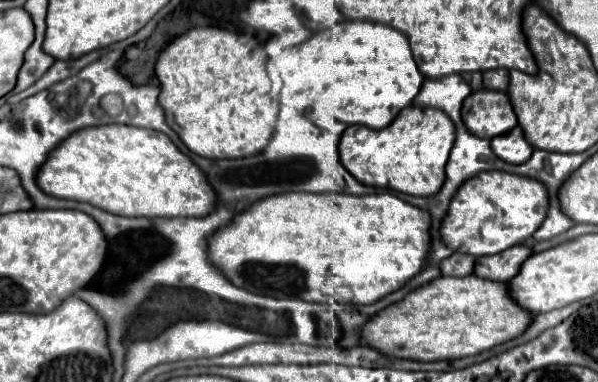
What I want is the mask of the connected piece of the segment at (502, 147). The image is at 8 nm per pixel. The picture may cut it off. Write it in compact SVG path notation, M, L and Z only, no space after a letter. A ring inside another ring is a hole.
M519 126L509 130L507 134L493 138L491 148L501 160L505 160L509 164L521 164L521 162L529 160L529 156L533 154L533 146L525 140Z

